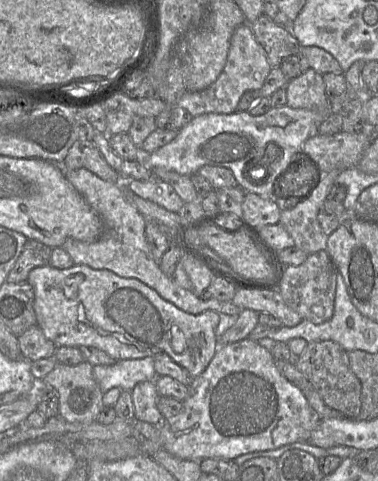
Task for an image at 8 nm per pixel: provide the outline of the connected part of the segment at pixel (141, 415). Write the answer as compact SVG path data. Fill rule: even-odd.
M154 380L140 382L130 392L135 419L153 425L160 425L163 421L163 416L157 407L157 400L160 395Z

